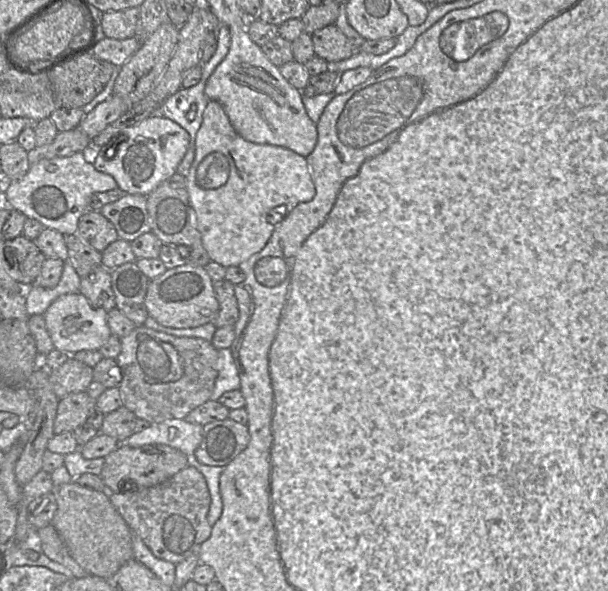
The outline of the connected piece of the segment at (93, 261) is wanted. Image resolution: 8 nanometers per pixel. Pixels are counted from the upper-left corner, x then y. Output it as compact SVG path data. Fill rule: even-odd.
M77 234L64 235L68 250L68 260L76 273L84 277L102 266L102 254L85 243Z

